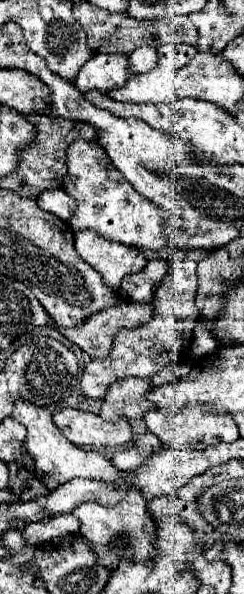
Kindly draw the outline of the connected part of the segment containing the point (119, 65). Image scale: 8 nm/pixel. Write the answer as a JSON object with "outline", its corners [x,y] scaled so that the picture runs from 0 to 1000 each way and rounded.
{"outline":[[[414,89],[381,93],[324,120],[307,133],[307,146],[324,153],[365,150],[488,150],[512,146],[512,140],[553,130],[553,123],[529,116],[529,93],[455,93]]]}

